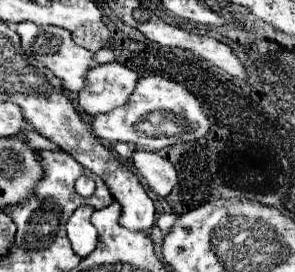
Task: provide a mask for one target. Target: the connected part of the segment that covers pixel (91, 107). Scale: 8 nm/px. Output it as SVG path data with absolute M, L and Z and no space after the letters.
M113 61L97 65L87 73L89 83L79 91L77 103L91 115L107 113L127 103L135 91L139 75L127 65Z

